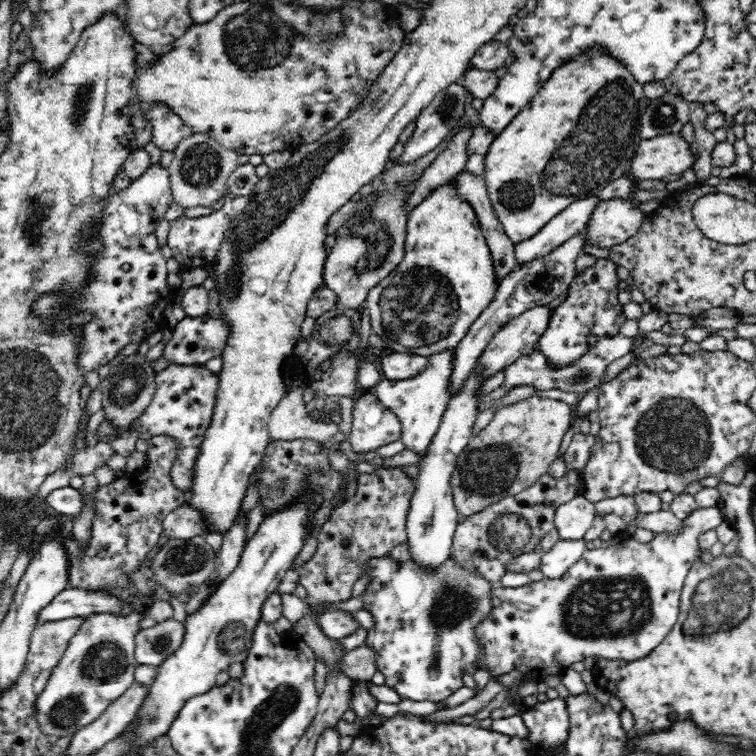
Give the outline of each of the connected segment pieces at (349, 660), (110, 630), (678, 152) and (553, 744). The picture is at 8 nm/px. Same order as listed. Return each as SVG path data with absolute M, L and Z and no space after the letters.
M366 644L361 645L346 652L336 665L353 683L371 681L377 672L376 651Z
M92 613L85 618L69 640L60 662L52 670L44 692L38 698L36 725L49 739L72 736L87 724L98 720L108 706L134 684L138 667L135 636L142 629L138 622L147 614L129 615Z
M670 133L655 136L648 140L642 139L639 148L634 152L630 171L632 176L638 181L648 180L649 178L667 180L681 176L684 170L688 170L694 163L694 156L692 155L692 151L690 151L688 142L686 142L680 133Z
M564 698L538 702L522 712L522 719L529 731L529 742L550 751L567 742L570 716Z

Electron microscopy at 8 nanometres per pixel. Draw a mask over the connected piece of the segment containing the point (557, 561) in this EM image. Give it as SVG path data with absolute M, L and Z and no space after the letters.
M560 539L550 550L540 552L542 574L548 578L562 576L575 562L582 558L588 549L585 539L564 540Z

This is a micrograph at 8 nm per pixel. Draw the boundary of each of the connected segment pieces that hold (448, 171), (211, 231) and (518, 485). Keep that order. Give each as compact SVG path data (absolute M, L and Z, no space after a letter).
M462 127L443 148L443 151L423 170L416 190L406 200L408 211L412 211L418 204L421 204L430 193L437 190L448 180L453 180L458 174L464 172L468 153L466 144L472 136L472 127Z
M229 193L225 198L224 206L218 211L214 211L209 216L202 216L193 220L182 215L170 222L170 232L168 234L167 245L172 249L173 258L178 261L181 272L190 271L196 268L210 270L218 252L220 252L220 245L227 235L227 230L234 218L238 218L238 214L246 211L246 206L252 202L250 196L242 197L236 194Z
M538 395L503 406L488 426L473 435L458 455L450 479L453 501L461 519L484 510L502 497L514 496L546 474L558 458L562 437L571 428L576 406Z

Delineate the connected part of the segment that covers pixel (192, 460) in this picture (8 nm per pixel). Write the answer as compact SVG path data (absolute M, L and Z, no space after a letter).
M170 364L155 374L155 393L148 408L138 418L139 438L148 440L168 435L178 441L180 453L174 460L171 480L174 486L187 492L196 470L196 457L208 430L215 407L219 375L200 364Z

